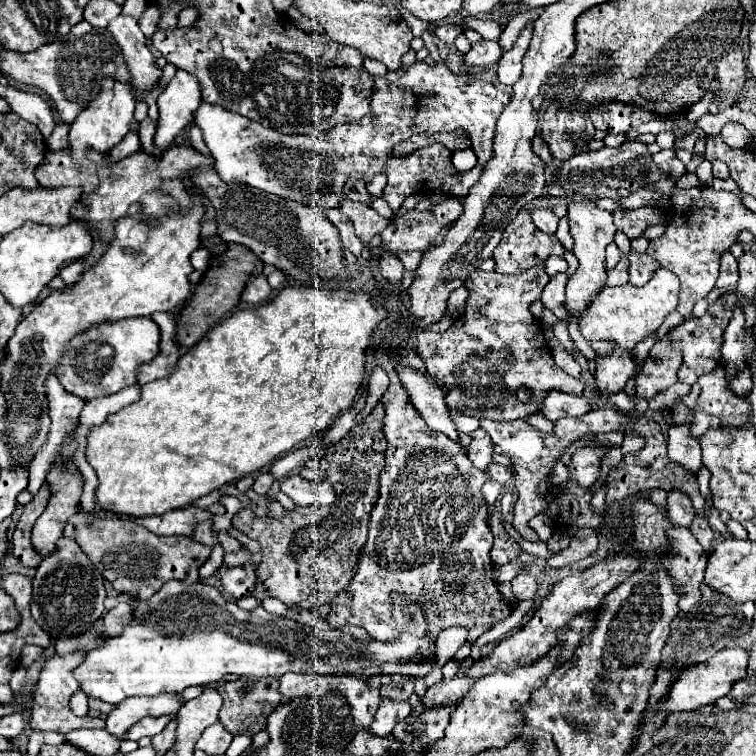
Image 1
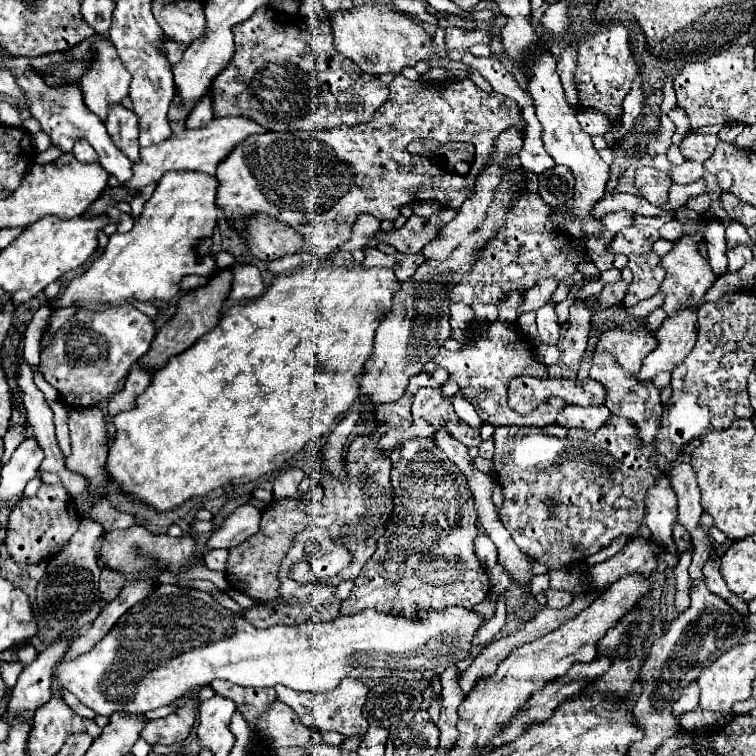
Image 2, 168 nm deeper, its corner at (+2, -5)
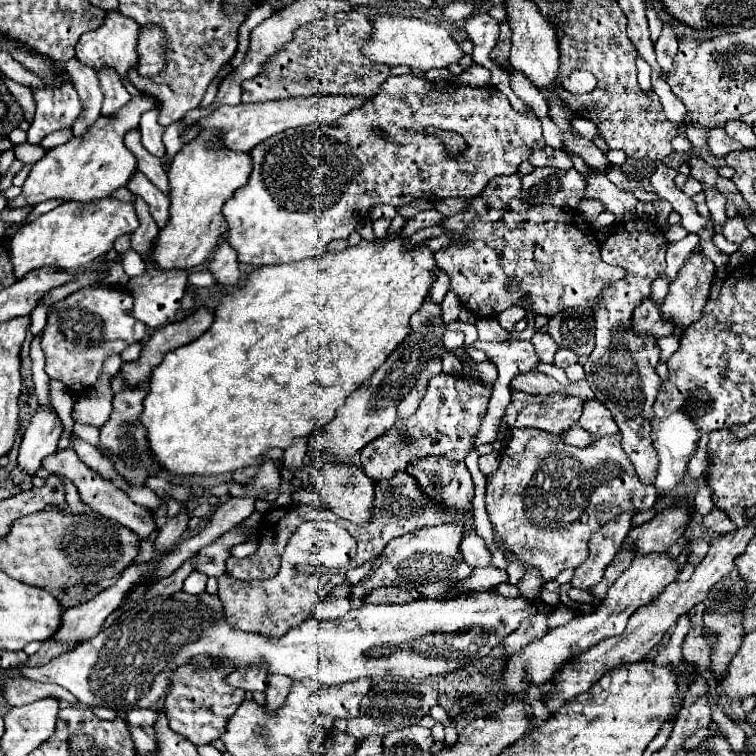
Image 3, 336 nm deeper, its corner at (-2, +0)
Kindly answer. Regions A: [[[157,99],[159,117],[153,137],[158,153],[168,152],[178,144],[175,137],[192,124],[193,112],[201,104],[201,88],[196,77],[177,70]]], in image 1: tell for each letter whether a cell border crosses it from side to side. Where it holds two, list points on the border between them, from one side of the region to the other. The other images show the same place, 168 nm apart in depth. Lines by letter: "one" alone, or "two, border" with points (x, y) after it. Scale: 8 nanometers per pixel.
A: one

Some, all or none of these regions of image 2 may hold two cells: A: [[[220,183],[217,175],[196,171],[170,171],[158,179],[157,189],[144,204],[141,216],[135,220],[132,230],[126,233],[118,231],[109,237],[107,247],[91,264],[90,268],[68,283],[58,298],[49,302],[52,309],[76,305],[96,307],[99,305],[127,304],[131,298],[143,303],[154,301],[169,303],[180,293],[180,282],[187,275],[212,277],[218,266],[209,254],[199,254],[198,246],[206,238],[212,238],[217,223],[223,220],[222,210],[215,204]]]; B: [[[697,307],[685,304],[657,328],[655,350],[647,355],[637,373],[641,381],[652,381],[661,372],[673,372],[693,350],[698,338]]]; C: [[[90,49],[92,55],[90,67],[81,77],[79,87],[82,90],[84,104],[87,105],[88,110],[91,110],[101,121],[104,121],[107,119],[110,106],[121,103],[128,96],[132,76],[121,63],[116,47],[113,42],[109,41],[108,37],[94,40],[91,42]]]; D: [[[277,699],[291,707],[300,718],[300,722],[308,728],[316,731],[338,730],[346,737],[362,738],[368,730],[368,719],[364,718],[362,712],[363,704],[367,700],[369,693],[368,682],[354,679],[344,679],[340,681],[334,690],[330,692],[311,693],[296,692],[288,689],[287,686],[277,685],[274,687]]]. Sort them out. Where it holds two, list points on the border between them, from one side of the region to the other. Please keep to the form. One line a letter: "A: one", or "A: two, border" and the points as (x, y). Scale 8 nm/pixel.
A: one
B: one
C: one
D: one

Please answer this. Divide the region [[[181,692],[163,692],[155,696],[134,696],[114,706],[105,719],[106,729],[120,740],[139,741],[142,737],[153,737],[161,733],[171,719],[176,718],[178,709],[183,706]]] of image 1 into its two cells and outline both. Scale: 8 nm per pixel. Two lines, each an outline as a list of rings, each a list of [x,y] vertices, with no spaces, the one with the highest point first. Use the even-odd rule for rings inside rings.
[[[163,692],[155,696],[134,696],[114,706],[105,719],[106,729],[114,737],[124,740],[127,730],[145,716],[162,717],[178,713],[183,706],[181,692]]]
[[[176,715],[150,717],[145,716],[140,721],[134,723],[125,733],[126,739],[139,741],[142,737],[153,737],[157,733],[161,733],[171,719],[176,718]]]

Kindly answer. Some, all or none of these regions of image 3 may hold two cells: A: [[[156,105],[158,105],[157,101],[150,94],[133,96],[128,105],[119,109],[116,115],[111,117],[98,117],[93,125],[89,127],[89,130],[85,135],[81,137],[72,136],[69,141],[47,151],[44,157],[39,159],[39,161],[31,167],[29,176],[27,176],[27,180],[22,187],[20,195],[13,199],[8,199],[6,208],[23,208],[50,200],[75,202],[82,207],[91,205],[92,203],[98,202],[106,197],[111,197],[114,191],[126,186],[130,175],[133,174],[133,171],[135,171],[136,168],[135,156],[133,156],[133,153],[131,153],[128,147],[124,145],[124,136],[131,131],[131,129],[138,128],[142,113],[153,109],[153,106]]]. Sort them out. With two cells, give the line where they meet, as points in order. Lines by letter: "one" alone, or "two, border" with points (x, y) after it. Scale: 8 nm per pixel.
A: one

